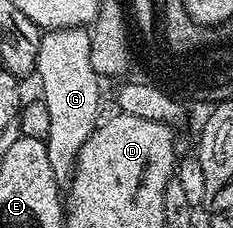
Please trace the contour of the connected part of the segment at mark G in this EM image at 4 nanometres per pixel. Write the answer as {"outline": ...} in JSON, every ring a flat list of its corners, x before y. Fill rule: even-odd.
{"outline":[[71,26,61,30,46,30,39,35,36,48,35,77,40,77,42,101,50,111,50,132,47,136,48,147,46,157,50,160,50,169,54,171,56,182,61,186,72,181,72,173,78,160,78,152,82,152,82,144,86,144,89,136,95,132,101,121,100,114,100,82,101,75,94,72,94,64,90,64,90,33,87,29]]}

